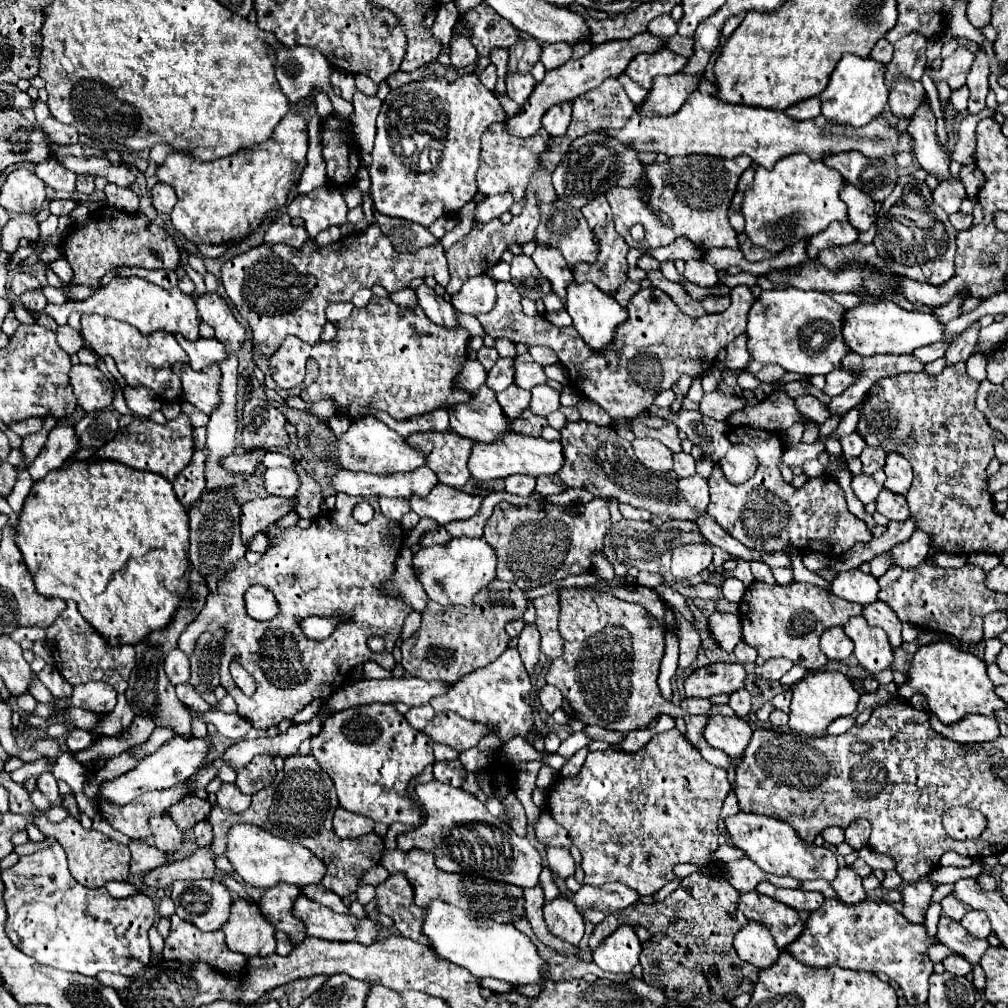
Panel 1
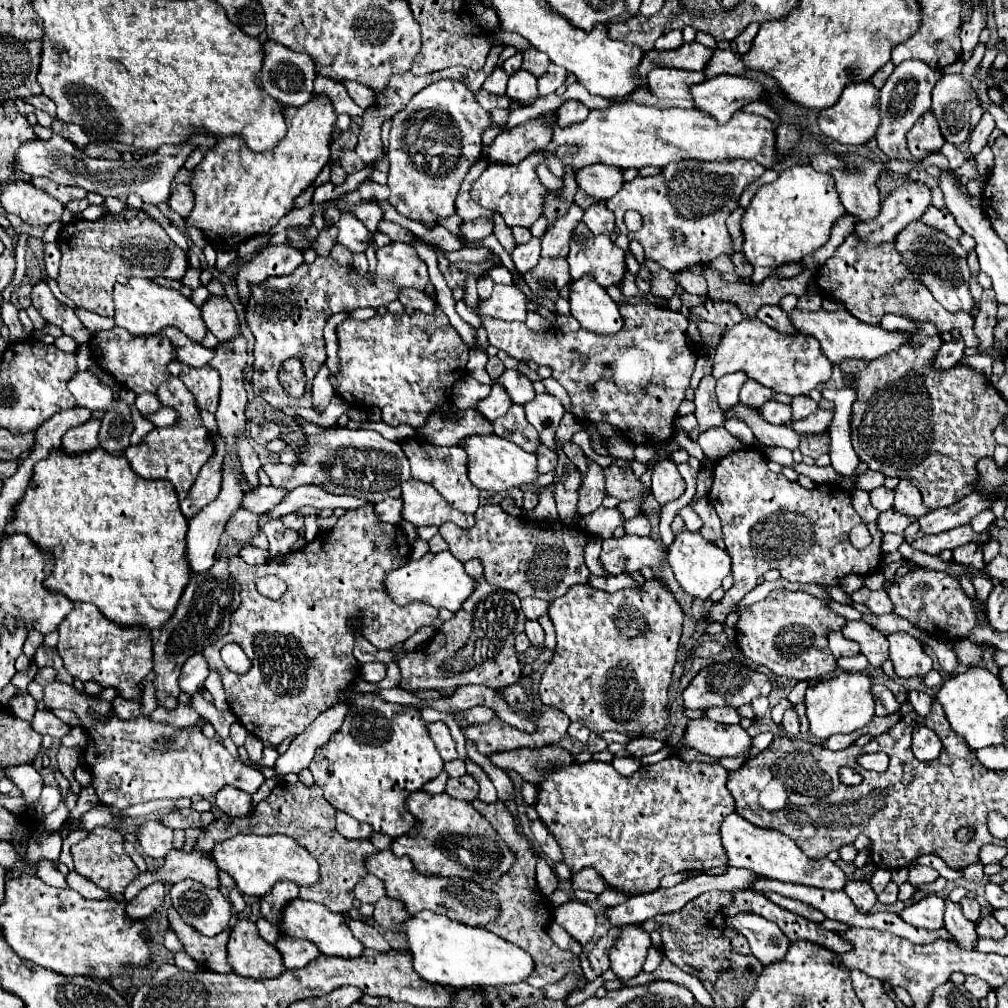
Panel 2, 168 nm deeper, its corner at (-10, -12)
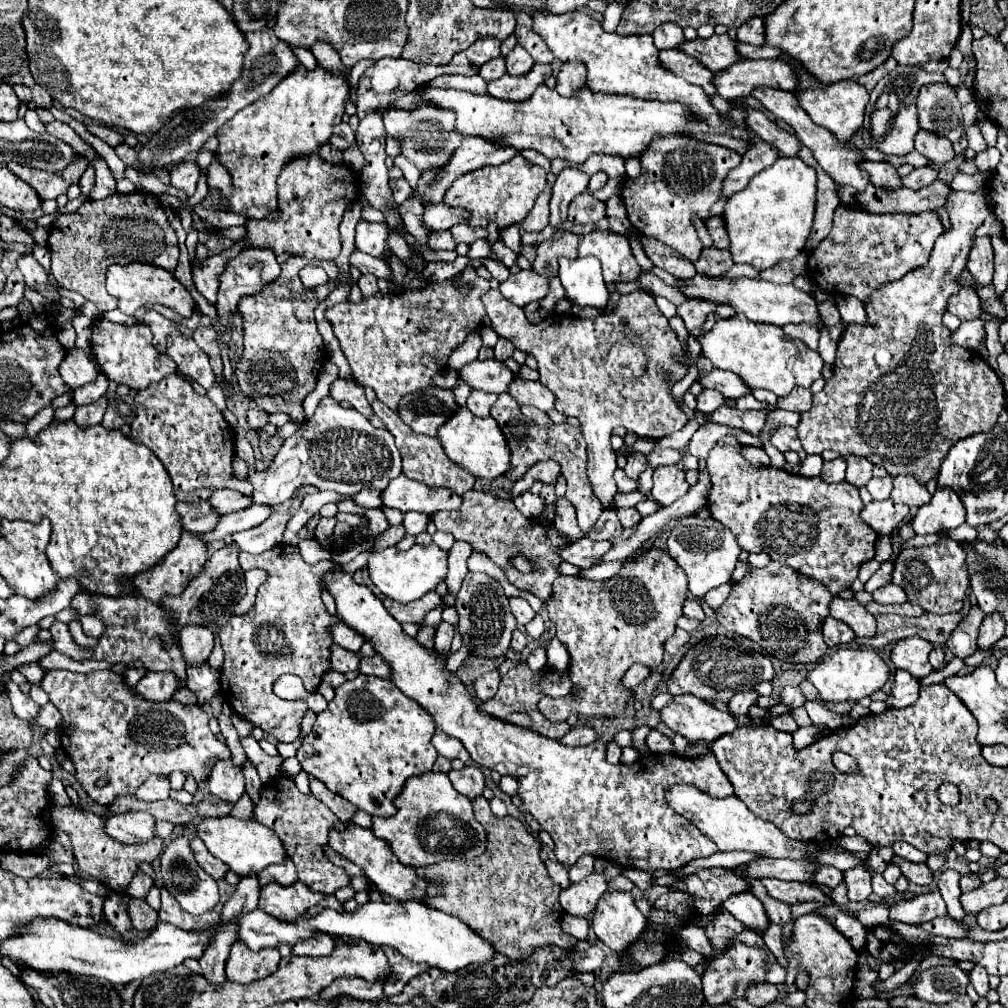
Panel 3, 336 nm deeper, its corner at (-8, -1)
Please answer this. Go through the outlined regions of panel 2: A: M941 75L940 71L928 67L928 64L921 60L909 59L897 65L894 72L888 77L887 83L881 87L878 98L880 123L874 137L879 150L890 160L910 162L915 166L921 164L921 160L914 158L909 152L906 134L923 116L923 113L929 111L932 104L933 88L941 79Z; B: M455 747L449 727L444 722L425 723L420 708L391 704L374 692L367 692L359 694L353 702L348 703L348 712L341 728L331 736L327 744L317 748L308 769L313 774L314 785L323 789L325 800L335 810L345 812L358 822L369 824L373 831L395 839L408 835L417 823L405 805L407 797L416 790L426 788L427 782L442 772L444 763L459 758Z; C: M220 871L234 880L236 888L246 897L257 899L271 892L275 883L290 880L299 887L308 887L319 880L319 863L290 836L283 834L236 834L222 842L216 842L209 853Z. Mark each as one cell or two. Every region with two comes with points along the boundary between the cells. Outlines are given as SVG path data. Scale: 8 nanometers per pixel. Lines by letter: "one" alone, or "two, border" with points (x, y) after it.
A: one
B: two, border (427, 723), (426, 728), (430, 739), (444, 762)
C: one

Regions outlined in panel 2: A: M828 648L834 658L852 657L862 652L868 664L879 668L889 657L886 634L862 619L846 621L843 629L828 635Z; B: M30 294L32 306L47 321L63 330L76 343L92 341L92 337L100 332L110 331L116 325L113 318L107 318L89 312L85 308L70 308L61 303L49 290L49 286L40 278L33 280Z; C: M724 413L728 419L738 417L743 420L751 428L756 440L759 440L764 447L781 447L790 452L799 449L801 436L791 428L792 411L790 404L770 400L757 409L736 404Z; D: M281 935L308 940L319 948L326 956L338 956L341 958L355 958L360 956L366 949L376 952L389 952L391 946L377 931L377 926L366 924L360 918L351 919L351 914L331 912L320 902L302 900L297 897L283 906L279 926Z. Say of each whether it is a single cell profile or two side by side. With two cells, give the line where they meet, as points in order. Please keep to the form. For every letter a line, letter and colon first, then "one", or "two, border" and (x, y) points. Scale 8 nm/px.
A: two, border (840, 630), (848, 639), (853, 640), (858, 645), (860, 651)
B: two, border (74, 308), (74, 314), (93, 335)
C: two, border (757, 409), (771, 423), (789, 425)
D: two, border (345, 915), (345, 921), (351, 933), (366, 948)

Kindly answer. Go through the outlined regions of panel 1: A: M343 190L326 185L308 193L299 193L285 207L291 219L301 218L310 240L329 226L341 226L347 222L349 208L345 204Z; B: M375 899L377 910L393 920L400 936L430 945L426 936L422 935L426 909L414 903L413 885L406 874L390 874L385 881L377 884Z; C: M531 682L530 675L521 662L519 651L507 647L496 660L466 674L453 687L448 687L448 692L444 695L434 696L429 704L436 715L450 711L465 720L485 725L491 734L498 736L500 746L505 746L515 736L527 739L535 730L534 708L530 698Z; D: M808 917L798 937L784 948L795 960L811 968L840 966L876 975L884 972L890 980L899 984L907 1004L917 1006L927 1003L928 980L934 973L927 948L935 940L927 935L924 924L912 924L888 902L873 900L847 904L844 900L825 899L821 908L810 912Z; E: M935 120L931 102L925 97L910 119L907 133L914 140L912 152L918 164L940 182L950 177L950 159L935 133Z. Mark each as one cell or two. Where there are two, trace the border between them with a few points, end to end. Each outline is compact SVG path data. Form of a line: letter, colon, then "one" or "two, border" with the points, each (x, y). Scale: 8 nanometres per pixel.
A: one
B: one
C: one
D: one
E: one

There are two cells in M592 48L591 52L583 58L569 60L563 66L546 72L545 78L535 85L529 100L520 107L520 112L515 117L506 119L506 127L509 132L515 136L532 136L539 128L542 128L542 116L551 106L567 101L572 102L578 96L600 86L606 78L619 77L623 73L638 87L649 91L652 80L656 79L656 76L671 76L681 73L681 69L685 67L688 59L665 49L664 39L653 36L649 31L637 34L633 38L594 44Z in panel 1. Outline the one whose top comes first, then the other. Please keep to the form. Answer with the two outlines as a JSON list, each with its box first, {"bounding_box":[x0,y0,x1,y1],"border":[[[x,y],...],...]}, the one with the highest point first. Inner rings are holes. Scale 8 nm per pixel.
[{"bounding_box":[506,31,664,136],"border":[[[649,31],[637,34],[633,38],[594,44],[591,52],[583,56],[583,58],[569,60],[569,62],[566,62],[559,68],[548,70],[545,78],[539,84],[535,85],[535,89],[533,89],[531,96],[529,96],[529,100],[520,107],[520,112],[515,117],[506,119],[506,127],[515,136],[532,136],[539,128],[542,128],[542,116],[551,106],[567,101],[572,102],[578,96],[600,86],[606,78],[619,77],[627,69],[631,59],[635,58],[637,54],[661,51],[663,47],[664,39],[653,36]]]},{"bounding_box":[624,47,688,91],"border":[[[663,47],[661,51],[637,54],[624,71],[630,81],[649,91],[656,76],[681,73],[688,58]]]}]

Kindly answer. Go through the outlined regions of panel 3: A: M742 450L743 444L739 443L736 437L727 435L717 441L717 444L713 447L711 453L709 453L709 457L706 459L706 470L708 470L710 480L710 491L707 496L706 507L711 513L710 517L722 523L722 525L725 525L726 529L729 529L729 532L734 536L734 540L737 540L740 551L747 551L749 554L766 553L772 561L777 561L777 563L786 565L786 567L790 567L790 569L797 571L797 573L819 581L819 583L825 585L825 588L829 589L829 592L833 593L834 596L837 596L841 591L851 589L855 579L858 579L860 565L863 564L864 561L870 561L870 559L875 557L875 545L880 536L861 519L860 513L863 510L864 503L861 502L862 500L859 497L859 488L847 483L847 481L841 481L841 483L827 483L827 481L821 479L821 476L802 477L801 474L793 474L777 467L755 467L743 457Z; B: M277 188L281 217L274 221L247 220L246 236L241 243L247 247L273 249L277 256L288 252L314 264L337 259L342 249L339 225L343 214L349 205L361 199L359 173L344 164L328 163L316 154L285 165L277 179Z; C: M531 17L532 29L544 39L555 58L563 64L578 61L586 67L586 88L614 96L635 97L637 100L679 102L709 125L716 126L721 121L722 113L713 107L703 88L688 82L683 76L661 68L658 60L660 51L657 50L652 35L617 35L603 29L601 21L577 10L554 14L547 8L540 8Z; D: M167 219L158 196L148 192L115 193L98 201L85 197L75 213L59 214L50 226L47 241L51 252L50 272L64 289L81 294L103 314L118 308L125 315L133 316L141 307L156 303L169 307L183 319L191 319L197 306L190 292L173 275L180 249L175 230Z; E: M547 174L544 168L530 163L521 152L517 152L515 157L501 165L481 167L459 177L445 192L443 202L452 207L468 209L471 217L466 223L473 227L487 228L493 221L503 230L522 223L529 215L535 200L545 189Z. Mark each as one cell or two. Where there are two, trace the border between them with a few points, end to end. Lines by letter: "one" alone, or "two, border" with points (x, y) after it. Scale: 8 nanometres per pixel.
A: one
B: one
C: one
D: two, border (172, 272), (139, 261), (111, 264), (105, 273), (105, 291), (117, 301), (118, 307)
E: one

